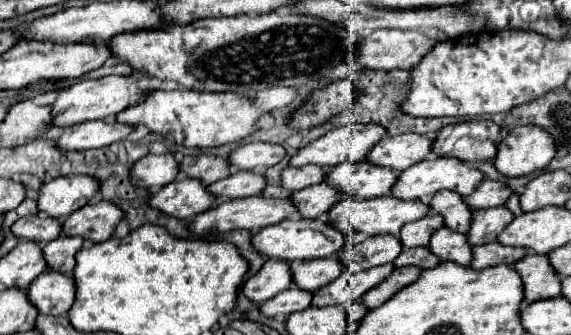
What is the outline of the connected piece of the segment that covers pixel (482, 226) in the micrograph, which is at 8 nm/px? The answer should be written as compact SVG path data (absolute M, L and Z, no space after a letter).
M507 206L499 208L487 208L487 210L475 210L473 212L473 226L467 234L469 242L475 246L495 242L497 236L505 230L505 226L513 220L513 212Z

